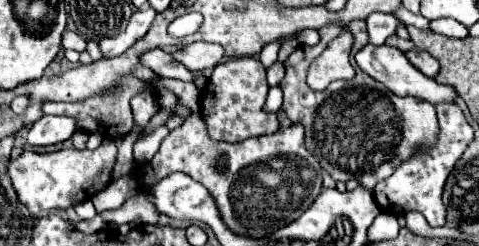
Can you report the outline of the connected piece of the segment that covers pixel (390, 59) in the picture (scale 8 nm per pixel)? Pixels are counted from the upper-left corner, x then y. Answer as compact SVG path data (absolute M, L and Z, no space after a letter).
M386 44L380 46L366 45L364 49L360 49L356 53L356 63L364 73L368 73L370 77L374 77L382 85L386 85L398 97L418 97L418 99L424 99L424 101L428 101L432 105L456 103L456 99L458 99L458 93L456 93L454 87L440 85L434 79L422 75L410 61L404 59L404 53L400 49L394 49L392 46Z

